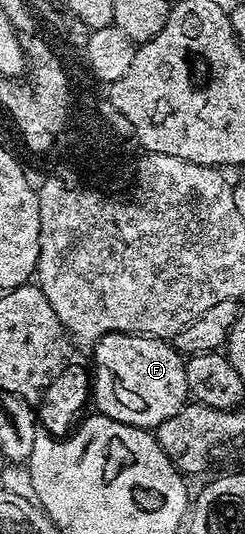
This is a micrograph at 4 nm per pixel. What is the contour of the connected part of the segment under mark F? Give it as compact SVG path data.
M109 334L93 343L92 350L94 350L94 358L92 354L92 402L98 405L95 406L97 413L108 416L120 424L139 426L142 430L153 431L160 424L164 424L164 420L168 420L168 416L176 416L176 412L180 412L180 408L187 405L186 364L183 355L179 354L169 341L160 338L145 338L143 334Z

